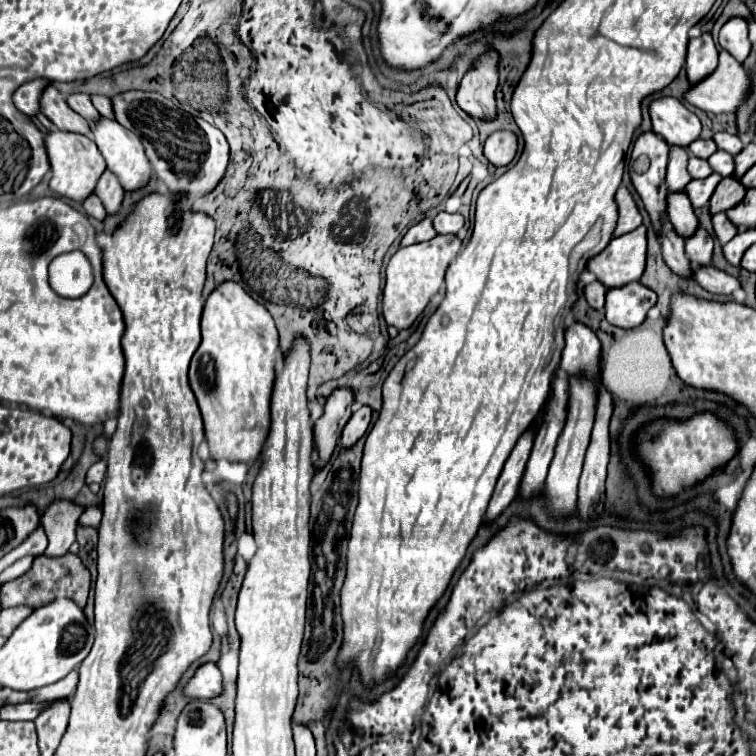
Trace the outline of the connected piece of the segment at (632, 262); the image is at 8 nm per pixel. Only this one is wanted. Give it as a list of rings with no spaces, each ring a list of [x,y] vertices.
[[[638,226],[636,230],[612,238],[610,244],[586,264],[606,288],[624,286],[634,280],[640,280],[646,262],[646,228]]]

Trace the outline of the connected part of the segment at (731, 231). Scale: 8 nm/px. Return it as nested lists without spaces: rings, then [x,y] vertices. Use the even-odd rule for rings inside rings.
[[[724,212],[714,214],[714,216],[712,216],[712,224],[714,224],[714,232],[716,232],[716,236],[718,236],[720,244],[730,242],[730,238],[738,232],[738,228],[734,228],[734,226],[732,226],[732,222],[728,222],[728,218],[726,218],[726,214],[724,214]]]

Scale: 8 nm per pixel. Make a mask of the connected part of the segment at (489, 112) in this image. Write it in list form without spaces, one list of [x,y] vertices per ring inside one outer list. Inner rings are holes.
[[[488,48],[474,60],[472,68],[464,74],[458,86],[456,102],[474,118],[490,120],[496,116],[494,92],[498,86],[498,62],[500,54],[494,48]]]

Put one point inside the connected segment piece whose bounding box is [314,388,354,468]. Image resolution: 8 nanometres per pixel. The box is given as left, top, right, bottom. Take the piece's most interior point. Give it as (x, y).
(338, 409)

